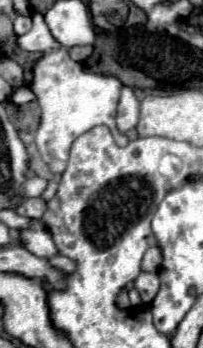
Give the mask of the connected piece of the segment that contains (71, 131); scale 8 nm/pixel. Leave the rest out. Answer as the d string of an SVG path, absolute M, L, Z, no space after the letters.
M65 48L43 54L43 58L33 66L31 90L37 94L37 103L41 110L35 142L43 162L53 174L61 174L65 170L73 140L95 126L107 126L119 146L125 146L129 142L129 138L115 128L115 112L121 86L123 84L113 76L85 72L79 62L69 58Z

